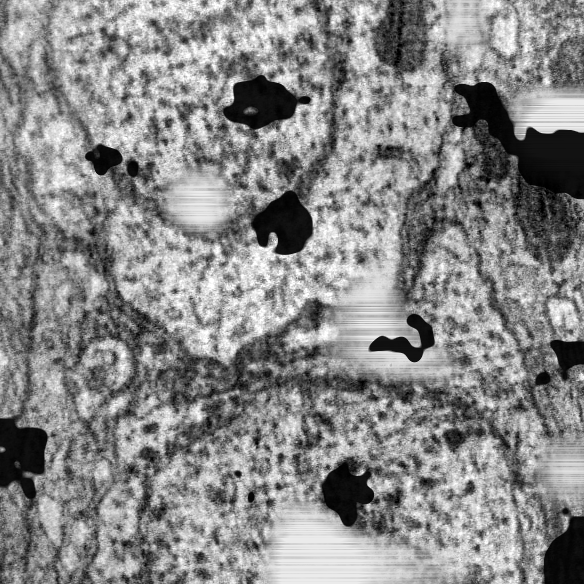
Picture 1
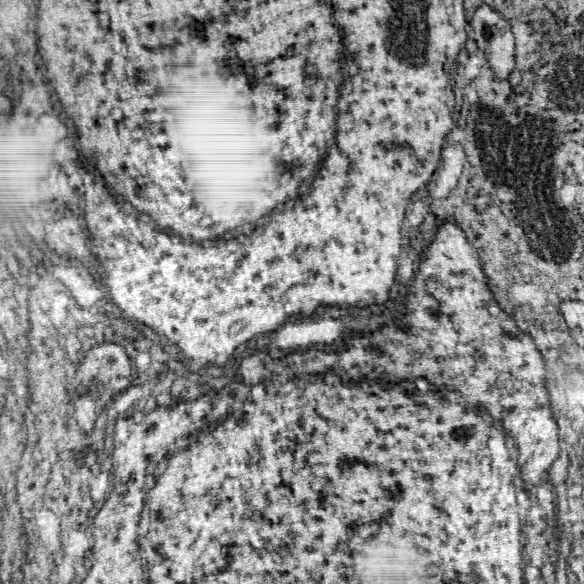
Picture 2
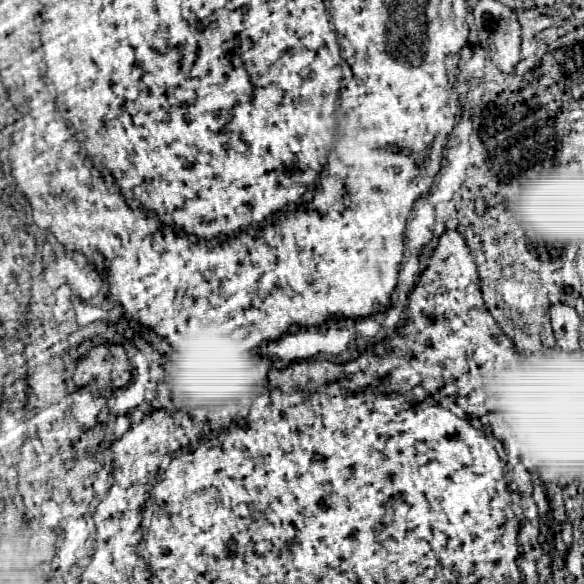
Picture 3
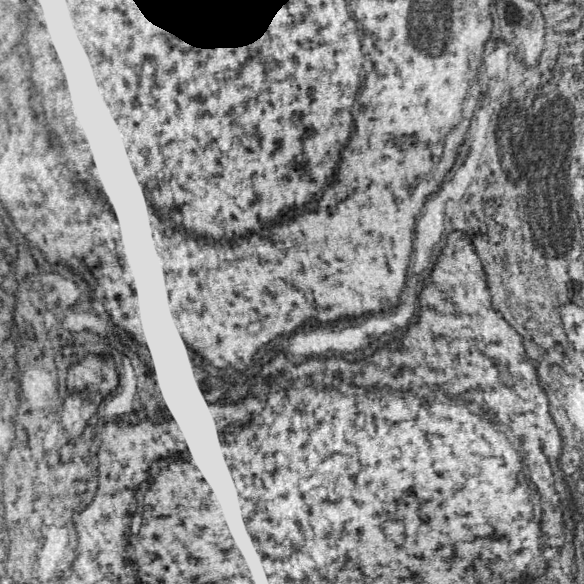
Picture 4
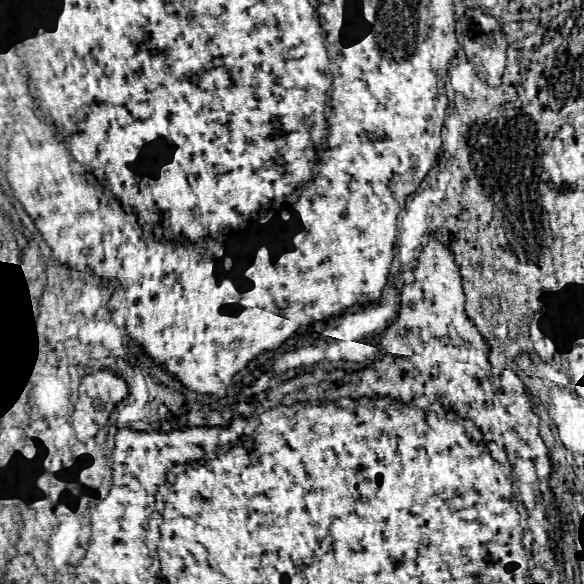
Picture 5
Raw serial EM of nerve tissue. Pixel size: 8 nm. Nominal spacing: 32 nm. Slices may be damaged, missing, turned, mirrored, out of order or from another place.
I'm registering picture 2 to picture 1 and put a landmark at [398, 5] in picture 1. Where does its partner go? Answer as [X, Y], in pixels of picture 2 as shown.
[402, 3]

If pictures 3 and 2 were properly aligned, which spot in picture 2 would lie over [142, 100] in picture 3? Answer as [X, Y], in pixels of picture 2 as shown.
[136, 99]

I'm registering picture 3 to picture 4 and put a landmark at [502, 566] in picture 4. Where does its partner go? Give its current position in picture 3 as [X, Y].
[480, 576]

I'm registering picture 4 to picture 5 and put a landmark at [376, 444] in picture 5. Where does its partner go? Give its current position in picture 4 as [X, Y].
[374, 432]

